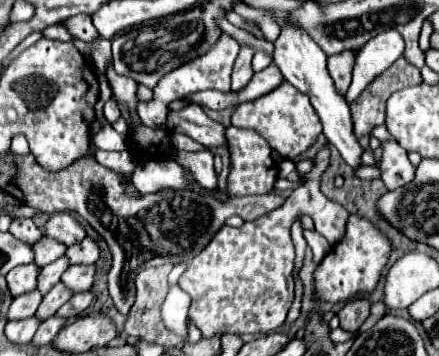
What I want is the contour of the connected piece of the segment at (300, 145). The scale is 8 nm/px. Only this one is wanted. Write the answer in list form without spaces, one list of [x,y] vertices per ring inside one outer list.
[[[283,82],[273,92],[267,92],[261,98],[243,102],[235,110],[235,126],[259,132],[269,142],[269,146],[275,152],[279,152],[281,158],[289,158],[289,160],[295,160],[297,156],[307,152],[321,134],[319,116],[313,110],[313,106],[309,104],[307,94],[299,92],[289,82]]]

